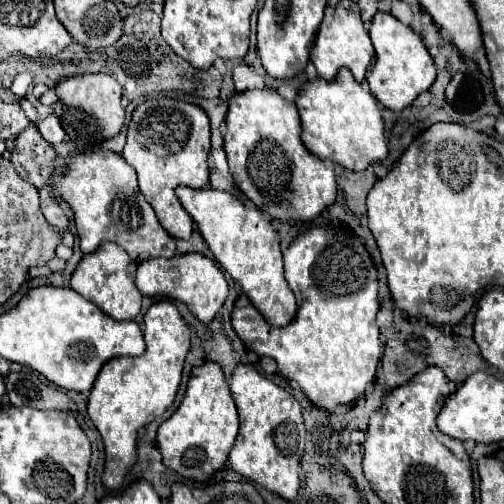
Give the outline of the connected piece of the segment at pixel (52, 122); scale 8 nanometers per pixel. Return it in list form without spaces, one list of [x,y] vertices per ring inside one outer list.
[[[49,115],[49,117],[45,117],[41,123],[37,123],[37,131],[39,131],[41,137],[43,137],[45,141],[49,141],[51,145],[61,143],[63,137],[65,137],[65,131],[63,131],[63,127],[61,127],[61,123],[59,123],[59,119],[57,119],[55,115]]]

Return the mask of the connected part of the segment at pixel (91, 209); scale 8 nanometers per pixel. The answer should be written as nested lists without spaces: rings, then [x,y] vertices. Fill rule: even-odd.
[[[93,151],[73,155],[67,163],[67,173],[59,181],[61,197],[75,213],[77,235],[83,255],[95,253],[103,241],[121,245],[135,263],[155,257],[175,257],[175,239],[161,227],[153,207],[145,201],[137,187],[135,169],[117,153]]]

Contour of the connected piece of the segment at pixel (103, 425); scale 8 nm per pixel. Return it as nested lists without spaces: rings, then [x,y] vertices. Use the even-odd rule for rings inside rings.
[[[171,301],[153,303],[143,317],[143,325],[147,351],[141,357],[111,359],[99,371],[87,403],[89,417],[105,445],[105,471],[101,481],[111,491],[125,487],[129,471],[137,463],[137,431],[173,405],[181,383],[185,355],[189,351],[191,331]]]

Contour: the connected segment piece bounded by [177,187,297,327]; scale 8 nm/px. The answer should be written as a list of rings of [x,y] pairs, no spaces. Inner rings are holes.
[[[177,187],[177,197],[191,219],[197,223],[205,243],[215,255],[215,261],[231,275],[235,283],[241,285],[243,293],[265,317],[265,321],[275,327],[285,327],[287,323],[291,323],[297,313],[297,303],[283,277],[279,239],[271,221],[265,219],[259,209],[247,209],[233,195],[211,187]]]

